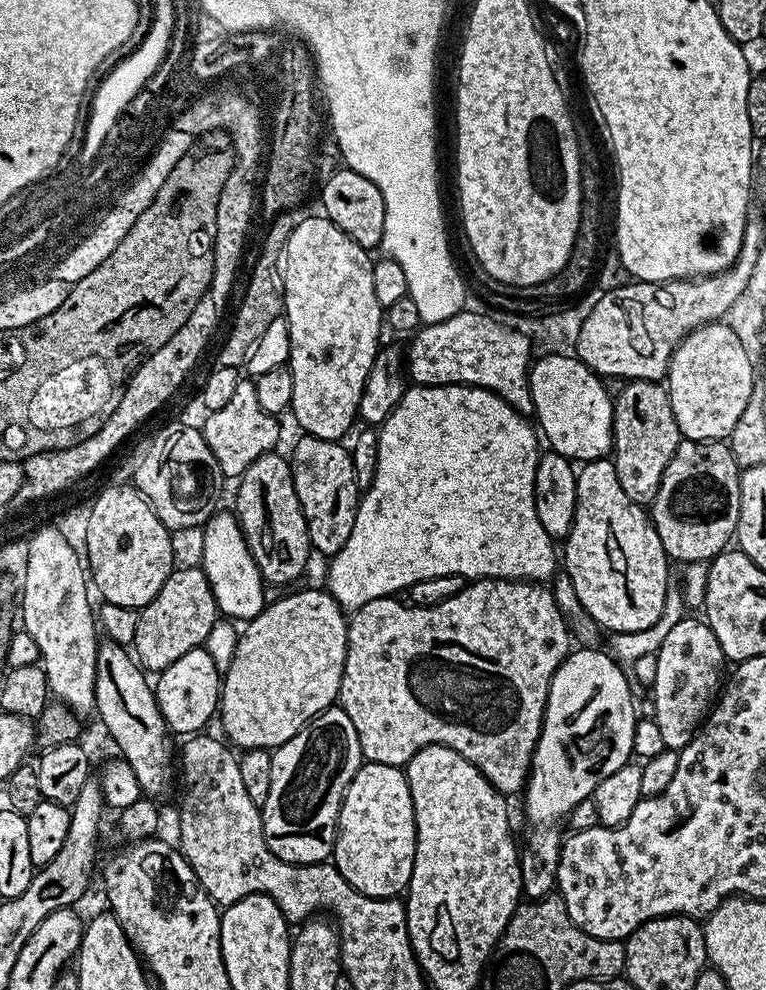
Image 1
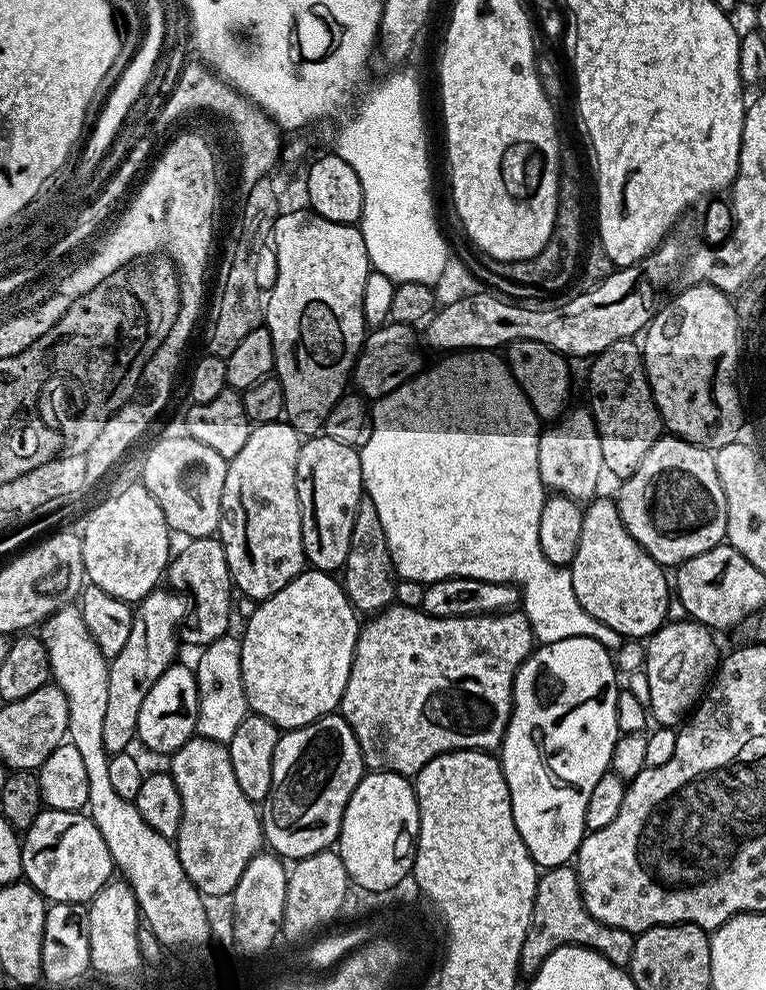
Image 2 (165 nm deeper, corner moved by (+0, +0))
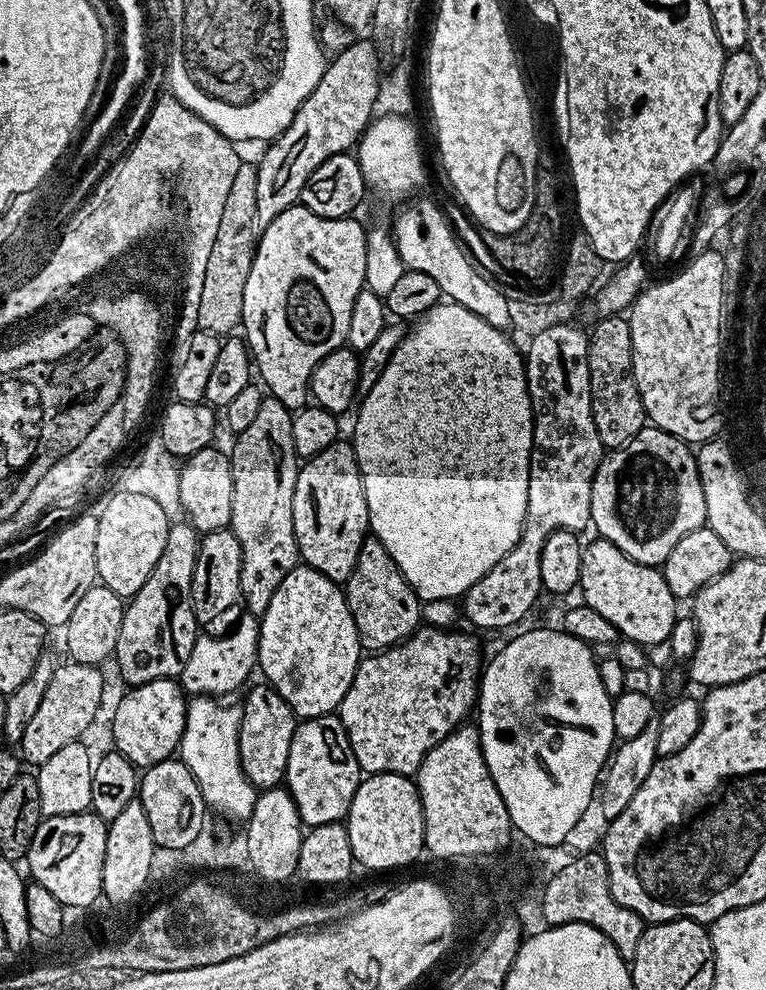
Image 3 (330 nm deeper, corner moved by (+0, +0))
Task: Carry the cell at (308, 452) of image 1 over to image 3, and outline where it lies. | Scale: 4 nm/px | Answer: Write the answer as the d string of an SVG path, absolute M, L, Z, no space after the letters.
M338 438L330 446L326 446L326 450L316 456L307 457L299 465L294 486L292 517L300 560L307 567L326 574L326 578L346 582L354 570L354 562L358 562L358 550L362 550L362 542L370 534L364 478L360 475L360 467L356 461L356 449L347 439Z

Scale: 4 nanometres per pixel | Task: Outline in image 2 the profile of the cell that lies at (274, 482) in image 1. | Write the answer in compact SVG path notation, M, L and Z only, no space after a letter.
M291 423L256 424L246 438L246 446L228 460L226 482L222 486L222 510L218 539L224 547L226 566L232 575L237 593L249 596L252 602L269 600L282 586L286 586L297 574L305 571L302 546L302 518L296 489L296 459L302 443L301 433Z

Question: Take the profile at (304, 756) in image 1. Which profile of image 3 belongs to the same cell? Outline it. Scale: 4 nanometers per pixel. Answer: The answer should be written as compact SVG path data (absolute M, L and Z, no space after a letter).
M339 715L316 716L297 723L294 742L290 742L290 762L286 766L284 784L296 804L301 825L317 828L343 821L361 779L360 767Z

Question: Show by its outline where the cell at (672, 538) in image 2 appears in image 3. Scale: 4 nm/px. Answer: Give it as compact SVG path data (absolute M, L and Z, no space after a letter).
M645 426L629 444L609 451L601 459L590 490L590 514L591 527L596 528L595 535L599 539L610 541L640 564L663 565L670 550L678 546L678 538L686 538L690 530L698 530L706 524L706 494L702 494L695 451L666 430Z

